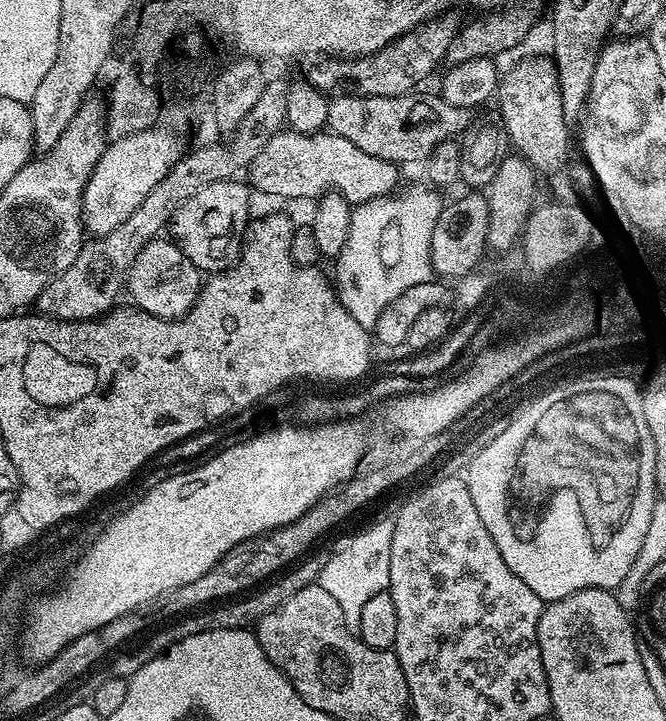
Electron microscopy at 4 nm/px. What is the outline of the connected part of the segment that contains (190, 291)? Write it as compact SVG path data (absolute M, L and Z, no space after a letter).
M168 238L151 240L135 258L126 277L126 292L132 295L131 303L163 320L181 320L199 298L201 287L200 269Z

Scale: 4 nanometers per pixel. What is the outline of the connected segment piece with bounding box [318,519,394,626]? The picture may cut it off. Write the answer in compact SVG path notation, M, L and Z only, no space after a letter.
M391 519L380 520L362 529L357 536L350 537L340 552L325 562L318 576L322 590L327 590L338 606L342 606L342 618L350 626L359 625L366 602L387 589L390 582L390 542L394 542L394 523Z

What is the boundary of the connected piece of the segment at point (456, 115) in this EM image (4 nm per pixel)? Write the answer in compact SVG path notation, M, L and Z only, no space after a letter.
M436 94L394 97L351 95L333 95L328 100L327 127L354 142L358 150L366 150L366 154L374 154L374 158L382 158L397 166L427 160L439 143L459 137L470 123L469 109L450 105Z

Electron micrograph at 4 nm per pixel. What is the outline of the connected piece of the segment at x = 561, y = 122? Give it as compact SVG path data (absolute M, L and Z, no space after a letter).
M551 55L528 56L520 60L499 81L499 123L507 143L537 173L557 171L569 159L568 131L570 125L562 112L562 92L559 90L556 62Z

